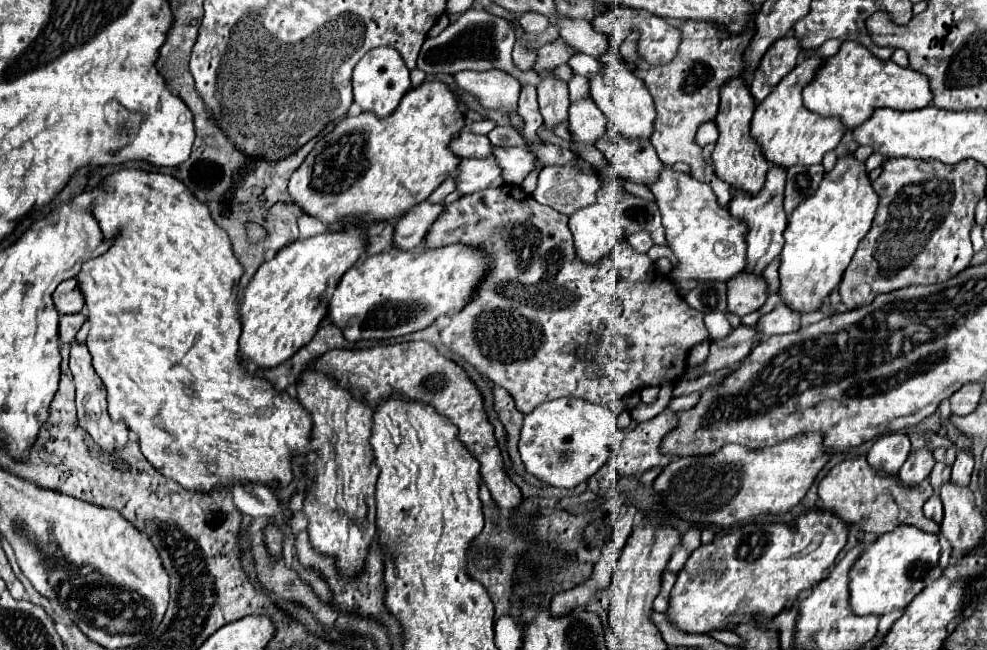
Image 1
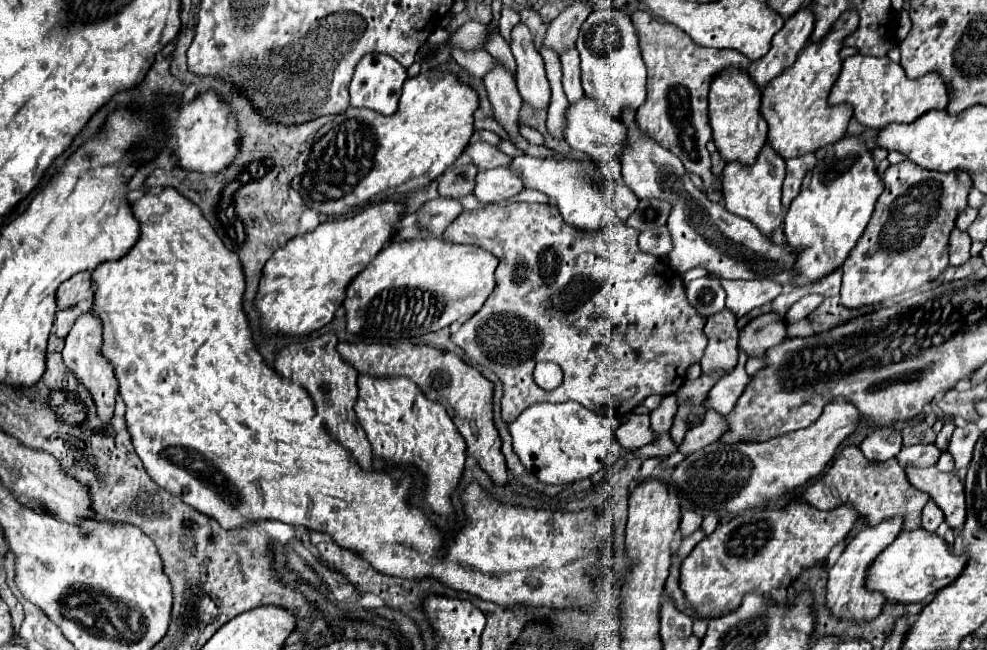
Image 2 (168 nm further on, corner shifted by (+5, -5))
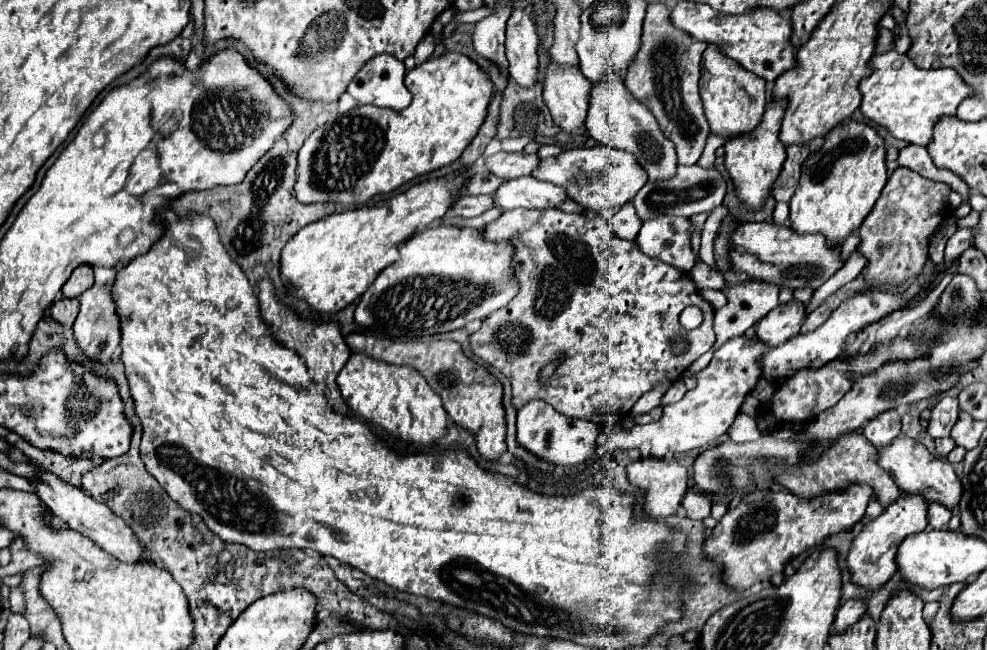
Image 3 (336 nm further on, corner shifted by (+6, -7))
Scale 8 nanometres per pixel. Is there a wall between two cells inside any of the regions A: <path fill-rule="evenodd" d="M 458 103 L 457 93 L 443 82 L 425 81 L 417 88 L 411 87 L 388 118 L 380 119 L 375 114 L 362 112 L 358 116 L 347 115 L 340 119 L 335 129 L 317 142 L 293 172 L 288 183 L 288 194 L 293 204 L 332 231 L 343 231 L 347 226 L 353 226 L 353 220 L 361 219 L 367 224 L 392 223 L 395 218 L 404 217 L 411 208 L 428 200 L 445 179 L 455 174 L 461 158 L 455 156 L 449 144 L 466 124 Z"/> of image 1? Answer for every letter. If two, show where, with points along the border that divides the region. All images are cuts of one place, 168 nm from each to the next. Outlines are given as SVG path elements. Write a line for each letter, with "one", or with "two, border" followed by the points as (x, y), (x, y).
A: one

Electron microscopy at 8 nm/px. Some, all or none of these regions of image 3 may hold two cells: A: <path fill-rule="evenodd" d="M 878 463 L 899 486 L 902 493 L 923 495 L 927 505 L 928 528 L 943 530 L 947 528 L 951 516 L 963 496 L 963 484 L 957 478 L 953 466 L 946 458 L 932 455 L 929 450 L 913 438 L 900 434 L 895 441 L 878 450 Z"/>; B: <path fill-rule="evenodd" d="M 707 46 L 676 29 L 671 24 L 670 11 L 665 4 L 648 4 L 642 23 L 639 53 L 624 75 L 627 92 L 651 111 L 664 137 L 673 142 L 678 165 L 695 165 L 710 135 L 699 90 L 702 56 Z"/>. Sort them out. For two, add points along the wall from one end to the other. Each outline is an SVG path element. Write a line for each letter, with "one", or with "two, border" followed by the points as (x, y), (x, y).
A: two, border (928, 502), (940, 502), (954, 512)
B: one

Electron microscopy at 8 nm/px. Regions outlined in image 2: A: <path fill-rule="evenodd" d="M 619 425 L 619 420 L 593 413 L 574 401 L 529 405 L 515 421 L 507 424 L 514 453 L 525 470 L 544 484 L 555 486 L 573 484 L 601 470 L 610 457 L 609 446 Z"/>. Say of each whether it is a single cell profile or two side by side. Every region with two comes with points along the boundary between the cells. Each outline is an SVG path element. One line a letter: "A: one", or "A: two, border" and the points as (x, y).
A: one

